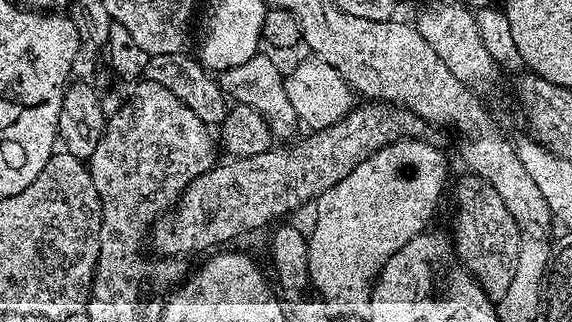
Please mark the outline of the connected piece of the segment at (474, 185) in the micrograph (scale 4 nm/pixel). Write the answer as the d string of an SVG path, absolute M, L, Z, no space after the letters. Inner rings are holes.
M474 173L464 174L464 179L455 187L459 204L455 207L455 220L451 223L449 234L455 244L455 254L467 272L485 289L492 301L505 297L513 273L517 273L517 257L521 242L519 222L505 209L505 201L485 180Z

